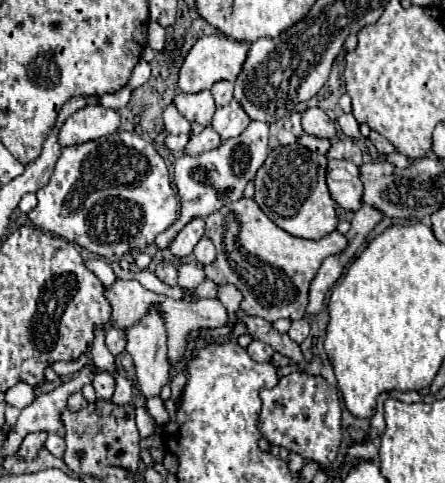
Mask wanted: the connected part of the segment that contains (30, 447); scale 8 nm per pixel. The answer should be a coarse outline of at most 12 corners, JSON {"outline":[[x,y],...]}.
{"outline":[[46,431],[28,433],[18,447],[16,457],[36,459],[44,447]]}

